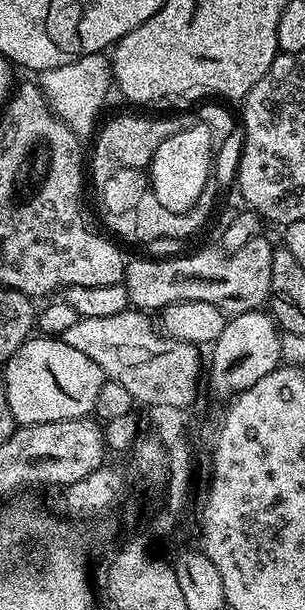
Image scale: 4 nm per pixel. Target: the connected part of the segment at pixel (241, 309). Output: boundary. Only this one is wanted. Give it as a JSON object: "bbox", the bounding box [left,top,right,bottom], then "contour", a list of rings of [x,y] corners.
{"bbox":[122,236,273,316],"contour":[[[267,236],[249,240],[249,244],[230,251],[228,258],[219,258],[211,250],[199,250],[196,254],[187,254],[184,258],[131,258],[127,270],[123,273],[122,284],[127,290],[128,303],[134,309],[144,312],[162,312],[169,304],[185,300],[205,300],[205,304],[220,306],[228,316],[243,314],[246,310],[258,310],[271,298],[271,277],[273,276],[273,243]]]}

